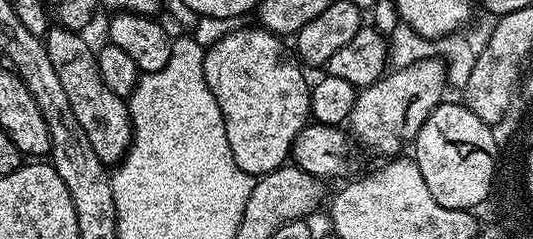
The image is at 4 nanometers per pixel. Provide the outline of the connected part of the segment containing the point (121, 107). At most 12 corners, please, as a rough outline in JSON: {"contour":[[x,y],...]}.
{"contour":[[53,25],[49,60],[93,151],[118,164],[131,144],[122,96],[80,32]]}

